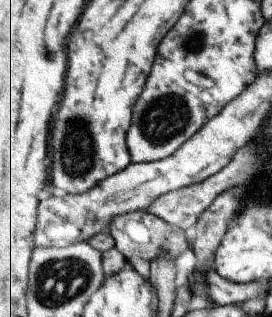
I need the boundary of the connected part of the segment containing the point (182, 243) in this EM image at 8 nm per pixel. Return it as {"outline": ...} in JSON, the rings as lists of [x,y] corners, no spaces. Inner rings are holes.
{"outline":[[[134,211],[134,213],[118,215],[110,223],[108,232],[114,237],[115,247],[127,259],[130,259],[132,255],[138,255],[138,257],[152,262],[154,259],[160,257],[160,255],[164,255],[164,253],[170,253],[174,259],[178,259],[182,253],[186,253],[186,251],[192,248],[192,245],[188,244],[188,239],[186,239],[186,235],[184,235],[181,229],[176,229],[150,212]]]}

